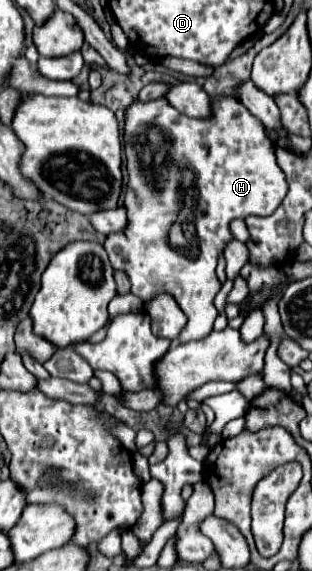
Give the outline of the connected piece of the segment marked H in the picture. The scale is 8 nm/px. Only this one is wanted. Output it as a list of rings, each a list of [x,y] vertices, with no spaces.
[[[163,98],[145,104],[133,102],[127,108],[123,124],[123,150],[129,174],[125,192],[127,226],[121,232],[109,234],[103,242],[113,270],[127,274],[131,294],[141,300],[153,300],[159,294],[171,294],[175,298],[187,316],[187,326],[179,342],[201,340],[213,330],[217,318],[213,298],[221,290],[215,268],[225,246],[233,240],[229,224],[247,216],[271,216],[287,194],[287,180],[277,164],[275,144],[267,138],[263,124],[235,98],[215,98],[211,108],[213,118],[209,120],[189,118]]]

